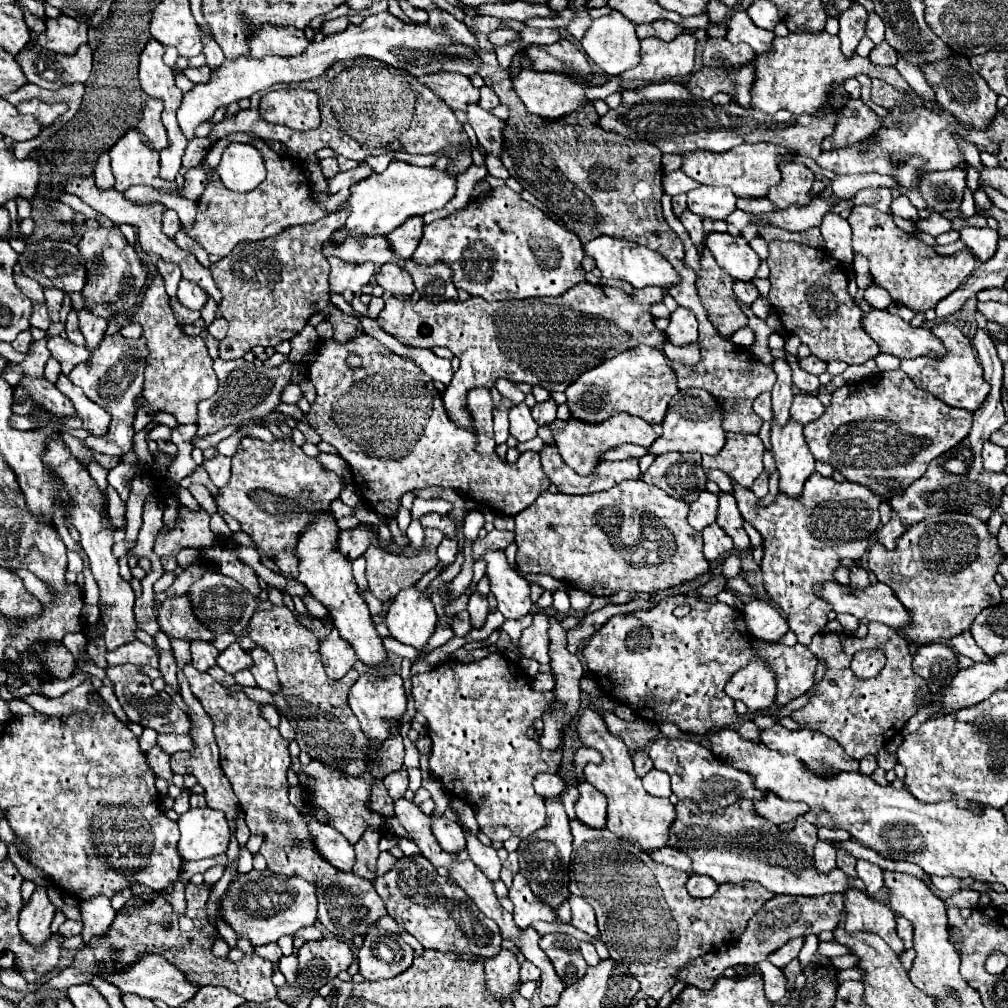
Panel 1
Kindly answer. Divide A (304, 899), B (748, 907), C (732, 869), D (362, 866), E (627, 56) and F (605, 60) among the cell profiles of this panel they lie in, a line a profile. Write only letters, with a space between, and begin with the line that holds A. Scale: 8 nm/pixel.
A
B
C
D
E F

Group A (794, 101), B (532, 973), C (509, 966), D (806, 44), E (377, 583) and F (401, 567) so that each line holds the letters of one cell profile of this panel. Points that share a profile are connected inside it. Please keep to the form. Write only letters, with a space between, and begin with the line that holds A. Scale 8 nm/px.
A D
B
C
E F

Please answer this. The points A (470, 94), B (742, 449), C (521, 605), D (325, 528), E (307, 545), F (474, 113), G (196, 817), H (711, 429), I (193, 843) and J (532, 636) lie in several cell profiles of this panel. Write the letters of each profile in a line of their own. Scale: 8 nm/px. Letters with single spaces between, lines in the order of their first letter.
A
B
C
D E
F
G I
H
J

